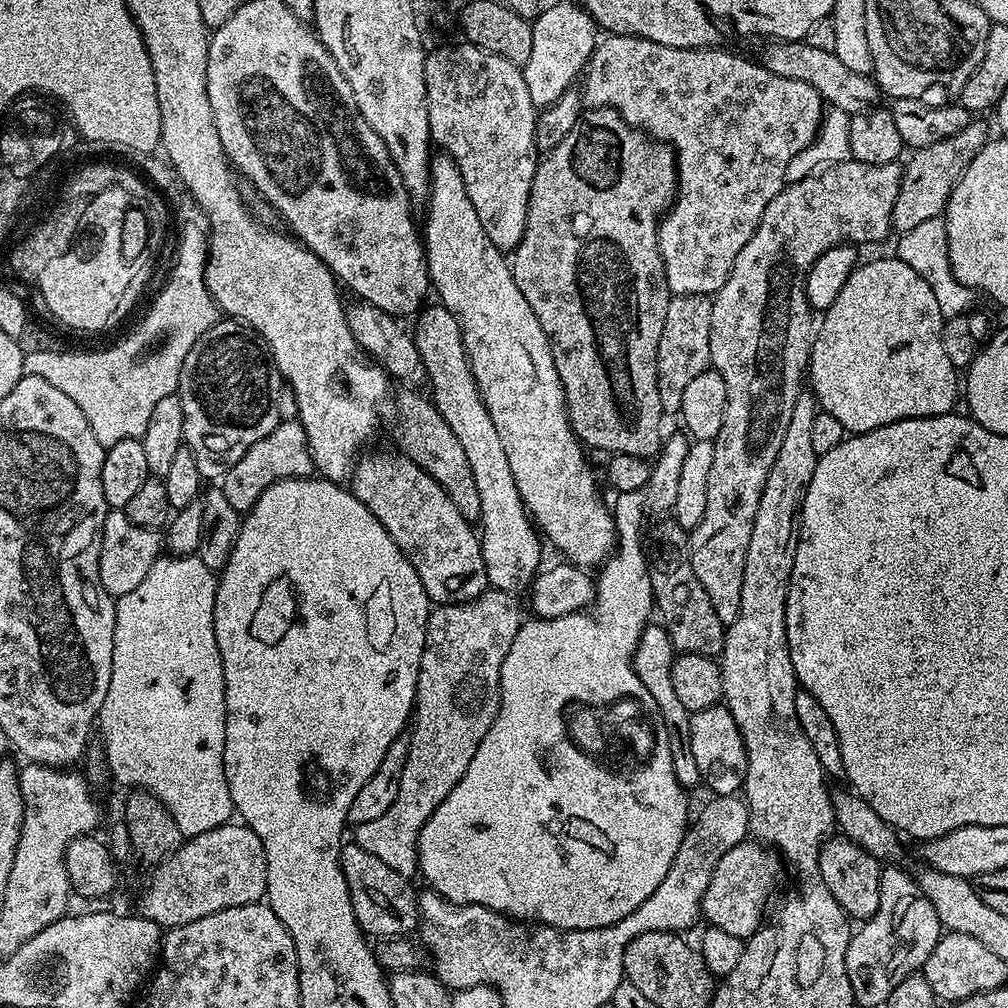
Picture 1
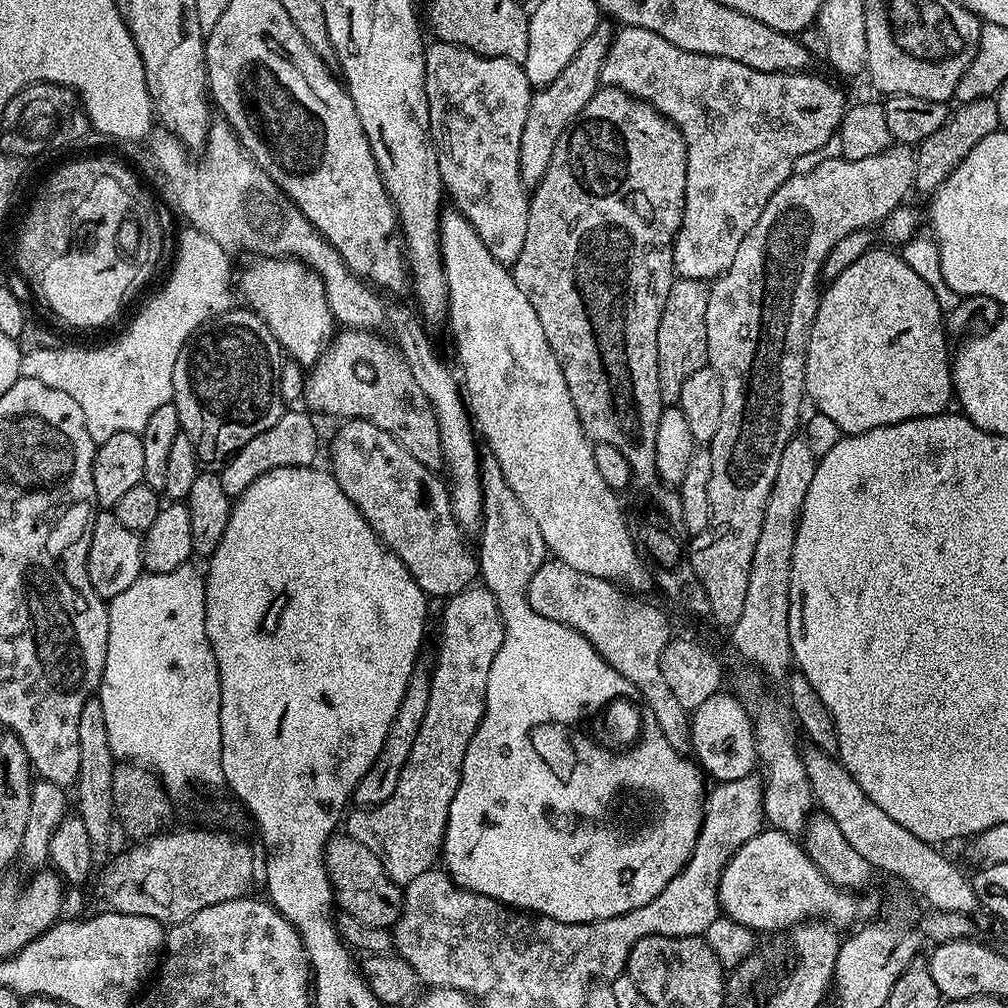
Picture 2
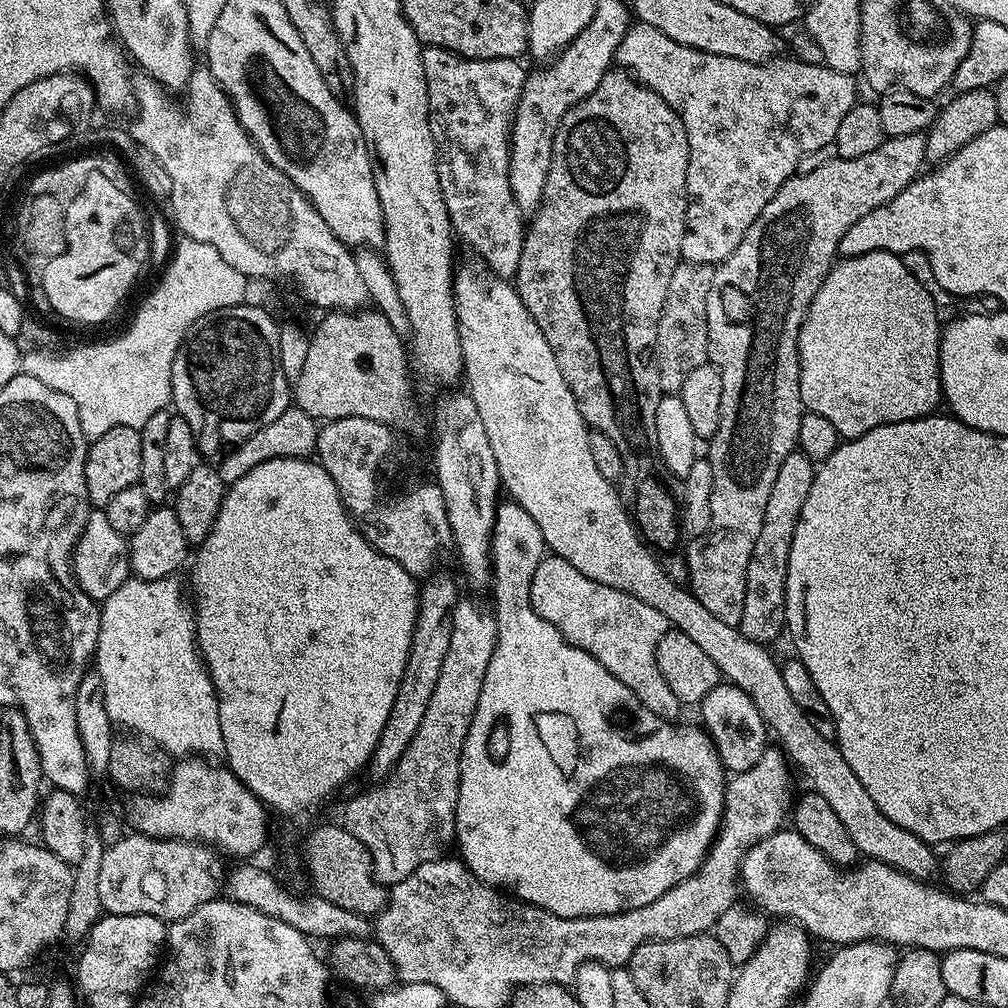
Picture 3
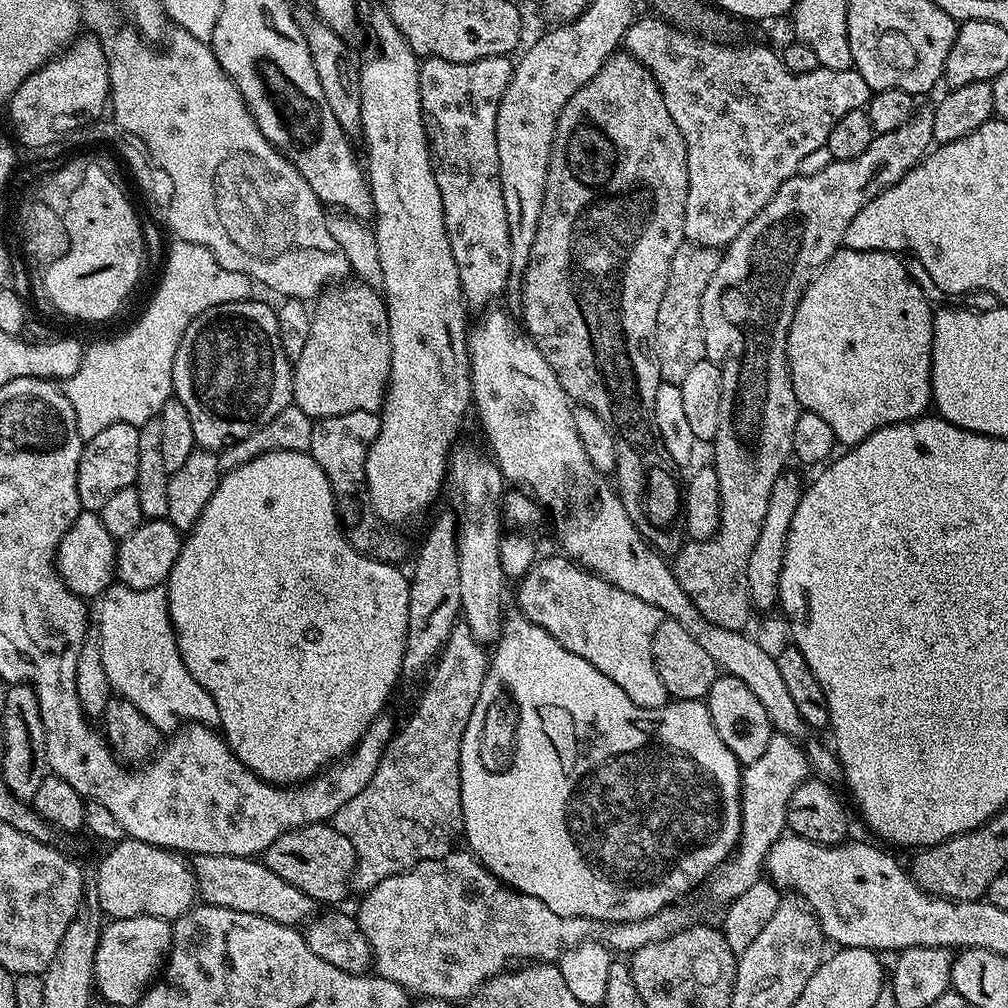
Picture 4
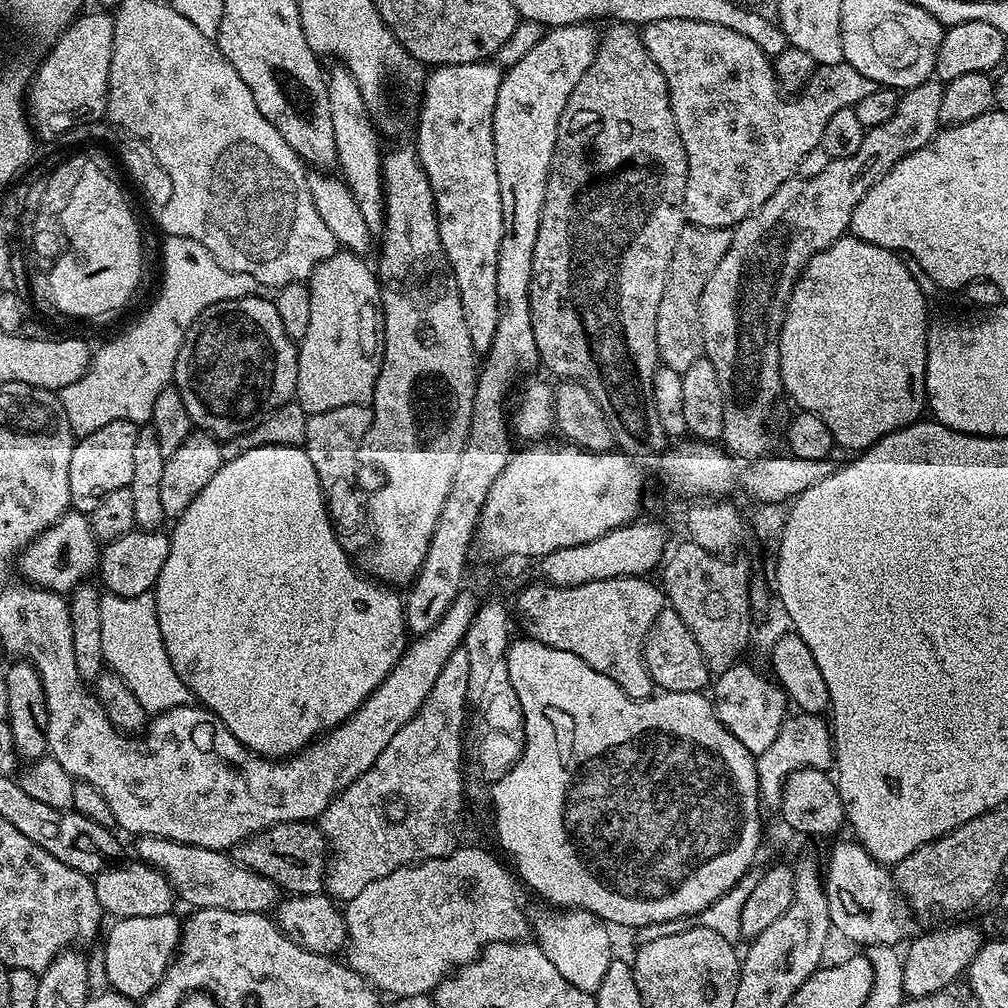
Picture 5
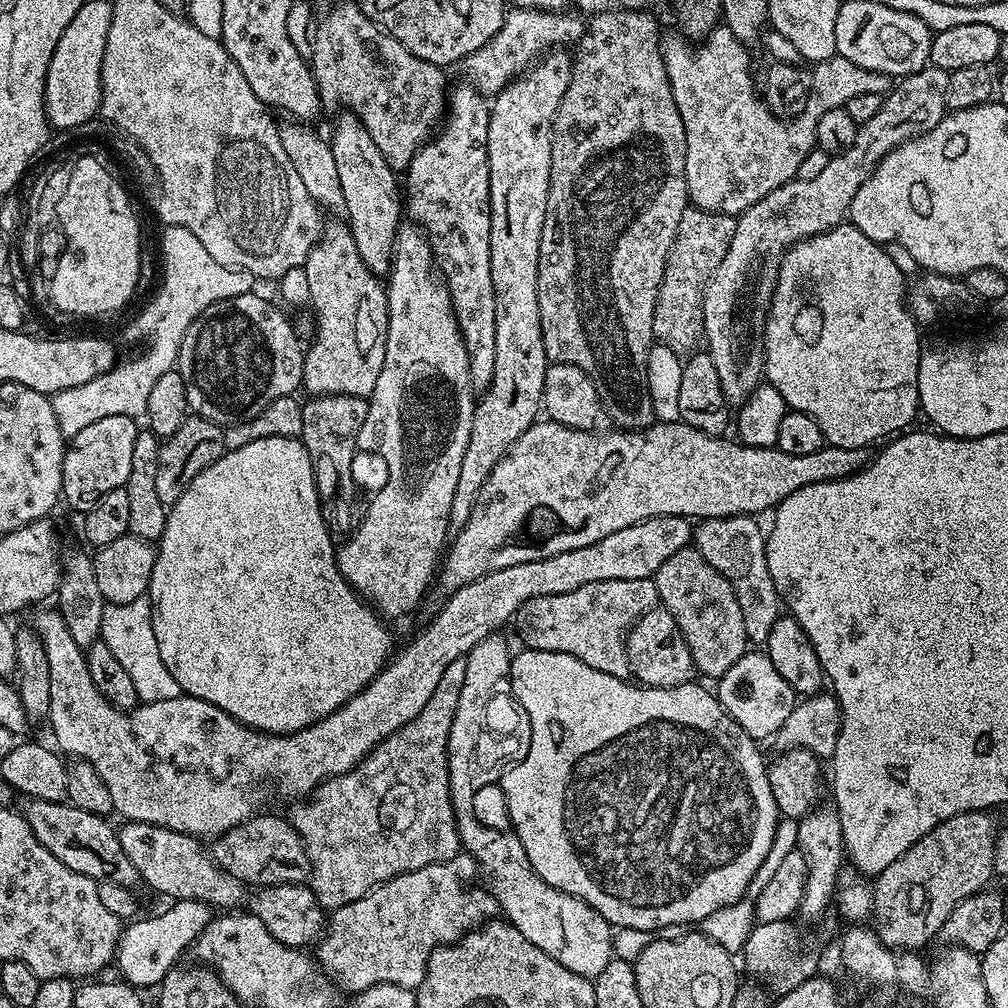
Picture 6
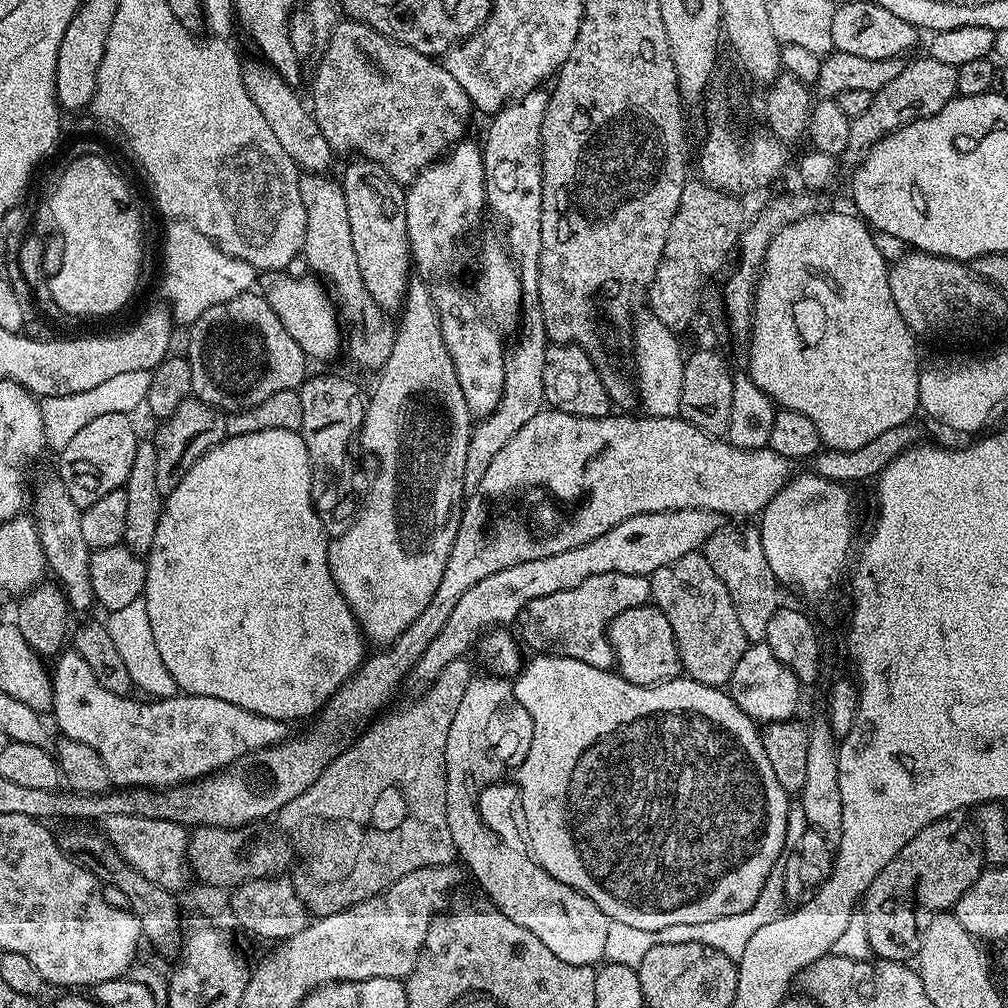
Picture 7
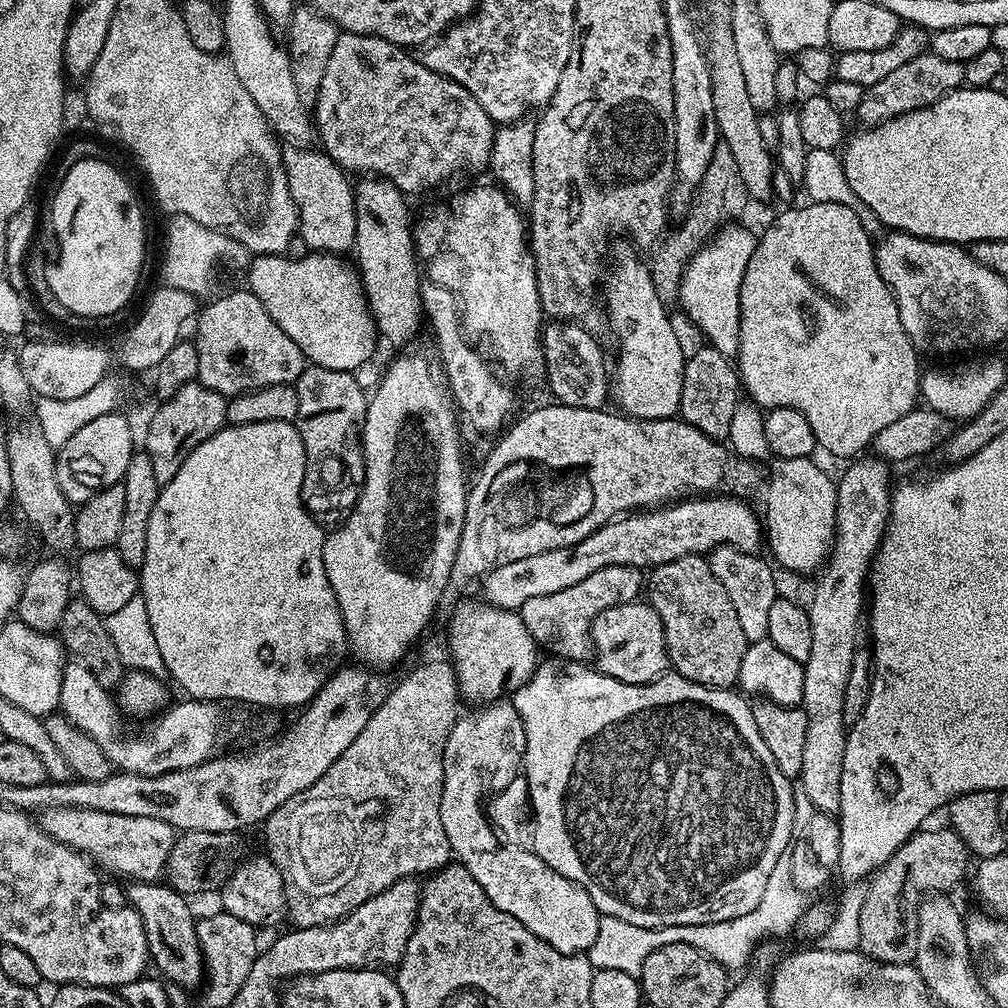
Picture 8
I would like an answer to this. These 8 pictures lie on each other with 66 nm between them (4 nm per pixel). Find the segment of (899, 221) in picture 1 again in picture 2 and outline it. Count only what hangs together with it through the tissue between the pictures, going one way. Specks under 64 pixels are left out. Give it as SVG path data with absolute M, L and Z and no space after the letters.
M995 99L975 100L969 104L959 105L949 115L946 123L938 130L934 130L934 134L930 134L930 138L926 138L915 149L915 191L925 192L925 194L938 191L946 182L946 178L950 178L952 171L963 162L966 154L970 154L970 150L974 150L974 146L978 146L978 142L982 142L986 134L994 134L998 131L1001 131L1001 127Z

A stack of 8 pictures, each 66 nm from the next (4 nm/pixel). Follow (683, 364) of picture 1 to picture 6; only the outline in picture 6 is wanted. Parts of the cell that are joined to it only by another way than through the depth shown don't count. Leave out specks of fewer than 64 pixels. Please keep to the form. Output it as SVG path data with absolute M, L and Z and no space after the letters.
M690 206L682 214L667 255L662 285L655 299L653 337L679 356L691 353L703 339L705 288L714 270L721 265L737 230L737 219L720 213L709 213Z

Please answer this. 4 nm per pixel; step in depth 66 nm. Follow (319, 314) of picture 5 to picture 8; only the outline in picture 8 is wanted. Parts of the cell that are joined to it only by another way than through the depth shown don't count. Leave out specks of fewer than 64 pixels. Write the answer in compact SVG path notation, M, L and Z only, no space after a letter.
M288 146L282 152L286 182L290 186L290 198L294 198L298 217L299 239L304 239L305 249L313 253L351 253L356 243L356 194L353 181L347 180L349 177L345 169L339 167L335 160L331 160L327 152L315 152L314 149L312 146Z

